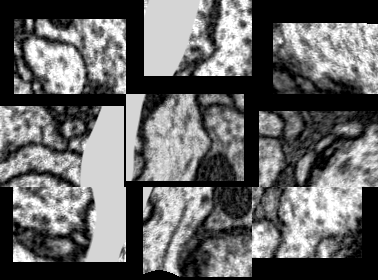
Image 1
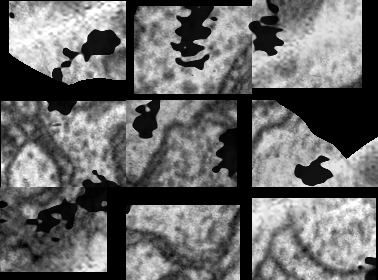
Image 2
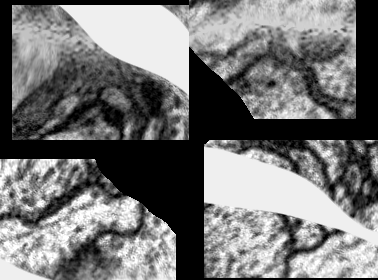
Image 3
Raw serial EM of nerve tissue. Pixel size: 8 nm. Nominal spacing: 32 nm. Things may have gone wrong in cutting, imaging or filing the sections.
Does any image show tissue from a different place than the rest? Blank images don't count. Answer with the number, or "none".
none

